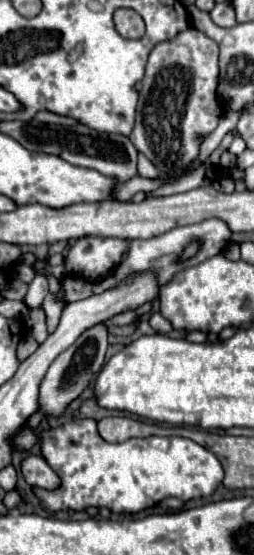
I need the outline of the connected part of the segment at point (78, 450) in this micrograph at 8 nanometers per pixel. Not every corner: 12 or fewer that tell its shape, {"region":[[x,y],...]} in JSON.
{"region":[[94,419],[40,435],[62,479],[48,511],[138,513],[208,497],[218,457],[190,439],[112,445]]}

